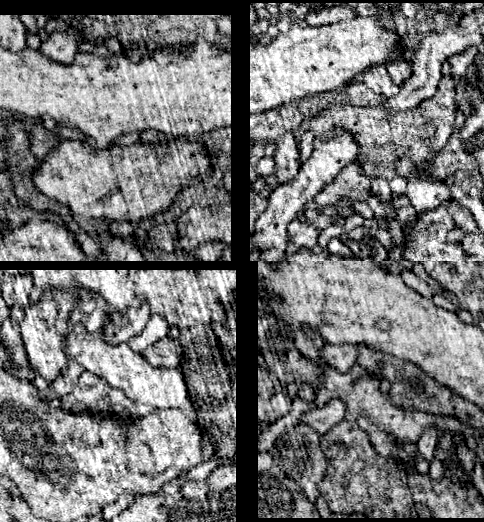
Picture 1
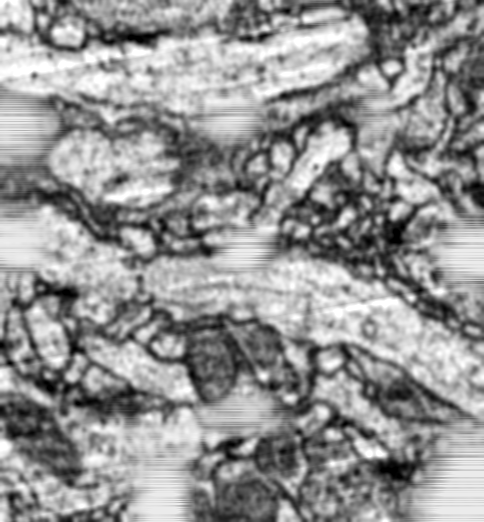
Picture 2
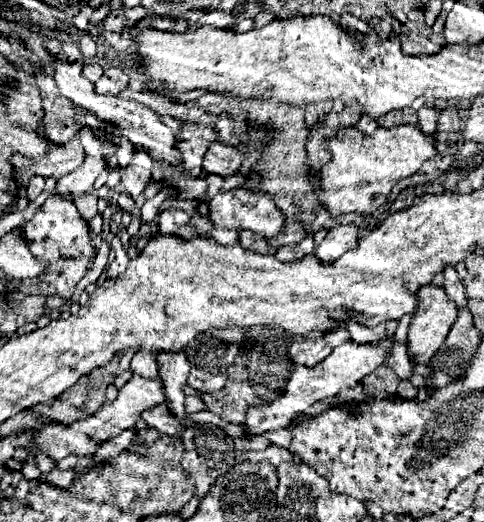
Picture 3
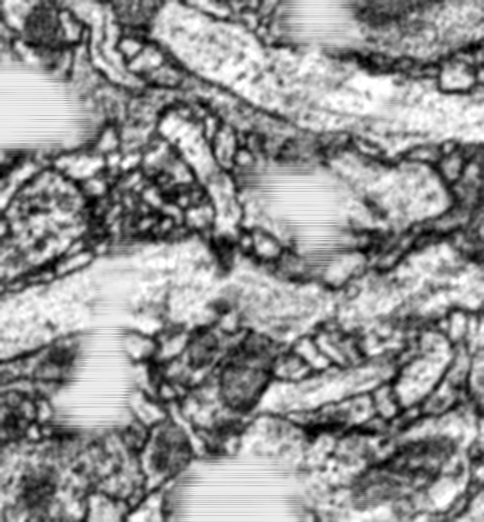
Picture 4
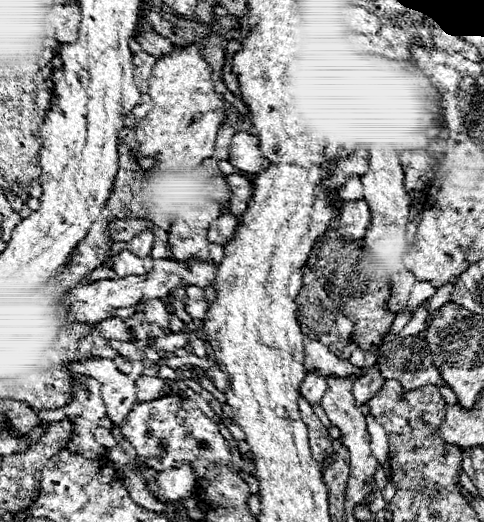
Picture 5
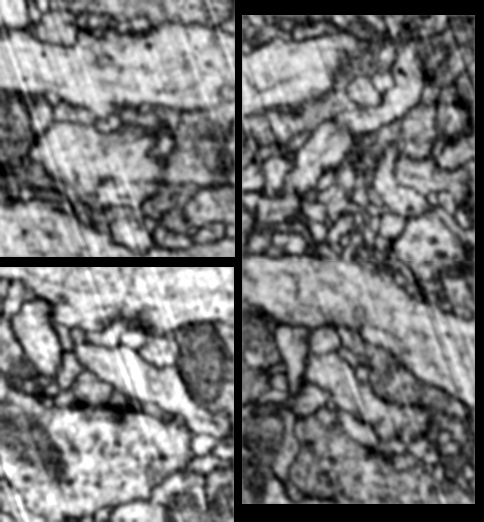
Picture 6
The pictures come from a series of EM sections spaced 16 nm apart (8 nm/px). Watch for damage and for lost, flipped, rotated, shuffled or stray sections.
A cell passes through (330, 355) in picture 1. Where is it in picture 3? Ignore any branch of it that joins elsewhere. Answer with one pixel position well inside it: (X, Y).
(142, 363)

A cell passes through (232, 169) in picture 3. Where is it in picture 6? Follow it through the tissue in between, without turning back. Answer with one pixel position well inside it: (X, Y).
(249, 180)

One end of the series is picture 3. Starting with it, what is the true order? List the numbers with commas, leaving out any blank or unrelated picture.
3, 6, 5, 2, 4, 1

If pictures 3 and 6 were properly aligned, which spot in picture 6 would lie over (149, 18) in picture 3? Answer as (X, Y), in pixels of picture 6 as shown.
(328, 25)

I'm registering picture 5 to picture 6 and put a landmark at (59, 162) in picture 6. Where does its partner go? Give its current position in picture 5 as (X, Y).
(193, 73)

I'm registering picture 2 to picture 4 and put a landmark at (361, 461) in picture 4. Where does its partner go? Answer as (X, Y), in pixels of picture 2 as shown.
(79, 436)

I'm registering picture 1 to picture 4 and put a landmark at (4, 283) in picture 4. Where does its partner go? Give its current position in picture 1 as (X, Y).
(480, 318)

